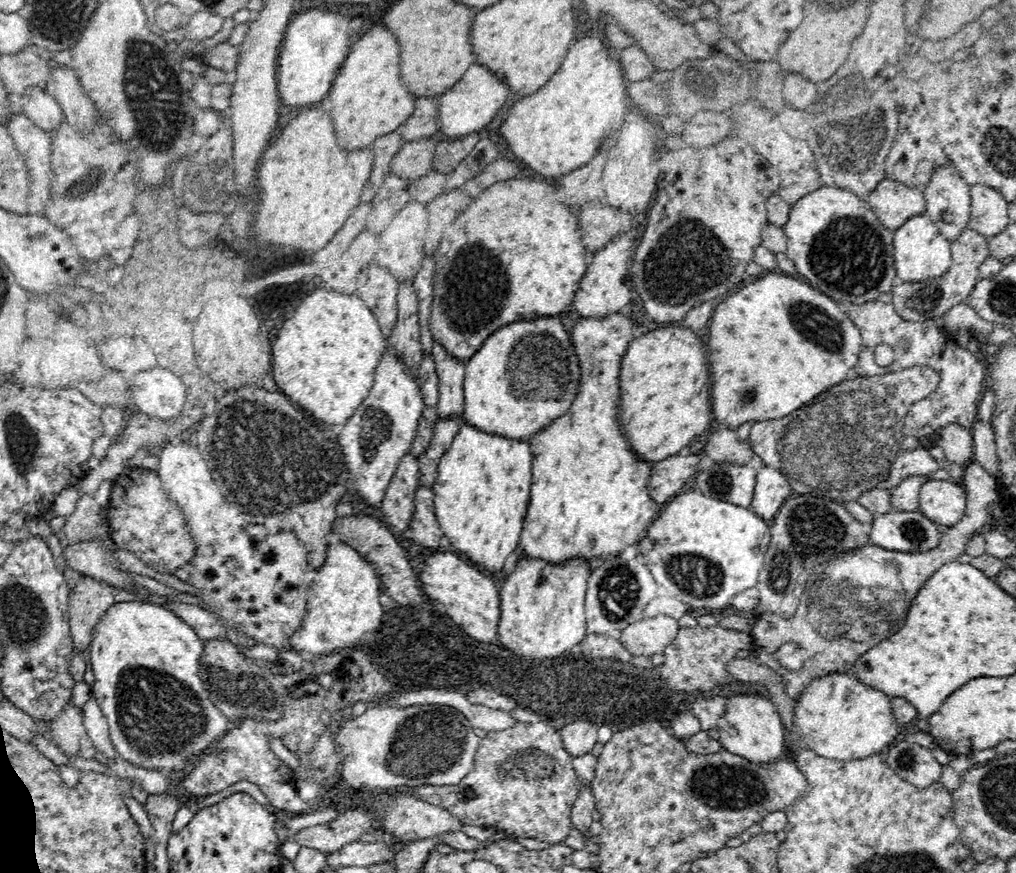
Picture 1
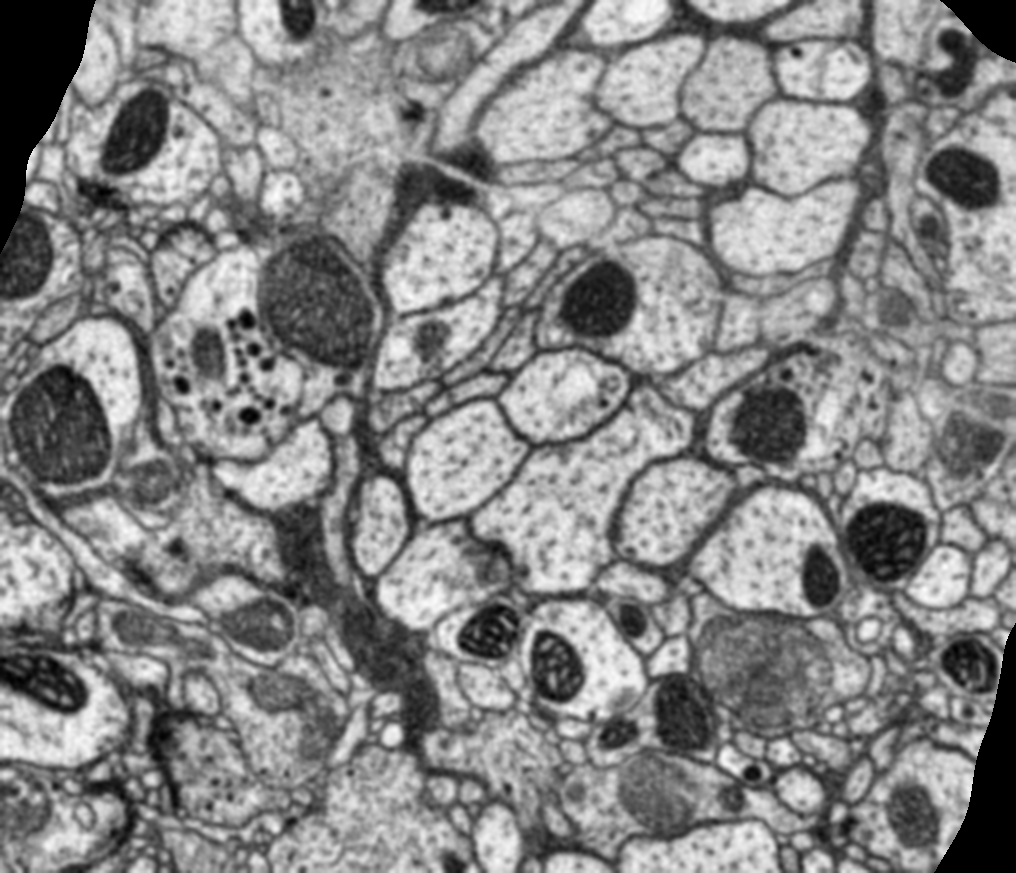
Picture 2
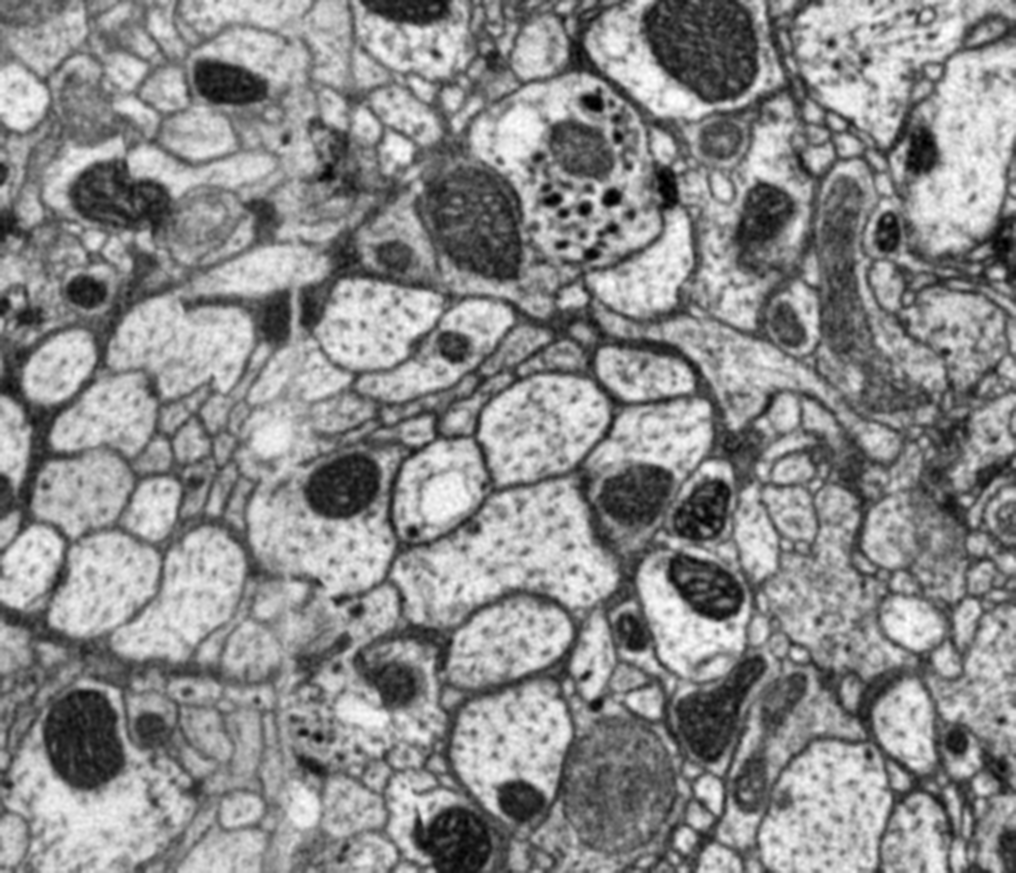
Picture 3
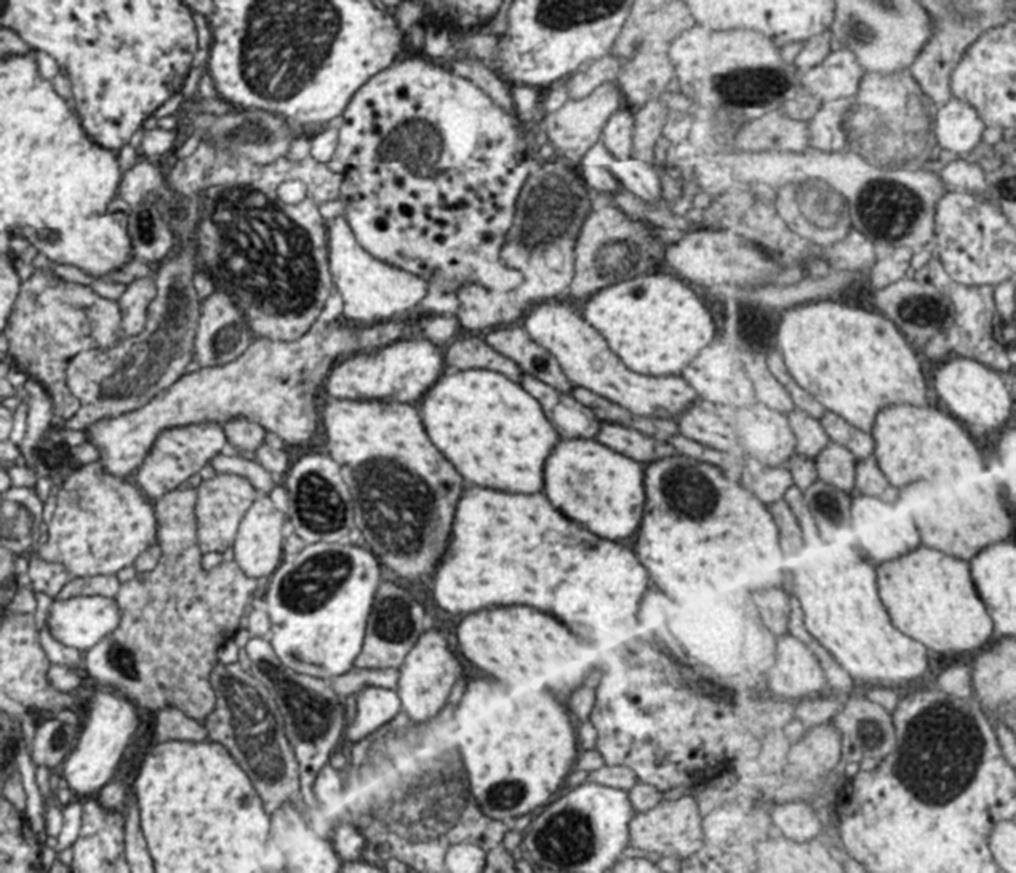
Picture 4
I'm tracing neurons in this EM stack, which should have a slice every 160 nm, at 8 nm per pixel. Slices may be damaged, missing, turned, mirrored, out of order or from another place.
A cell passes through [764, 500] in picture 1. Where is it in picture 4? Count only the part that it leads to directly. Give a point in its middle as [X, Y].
[375, 706]

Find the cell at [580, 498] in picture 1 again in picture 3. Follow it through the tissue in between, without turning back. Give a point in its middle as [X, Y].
[540, 538]

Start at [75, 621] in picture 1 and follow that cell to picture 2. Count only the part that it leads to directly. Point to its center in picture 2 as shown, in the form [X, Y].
[55, 319]

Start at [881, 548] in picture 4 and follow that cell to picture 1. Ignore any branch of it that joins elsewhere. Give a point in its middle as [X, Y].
[468, 105]

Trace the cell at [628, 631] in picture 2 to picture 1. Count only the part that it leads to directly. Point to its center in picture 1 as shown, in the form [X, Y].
[730, 483]

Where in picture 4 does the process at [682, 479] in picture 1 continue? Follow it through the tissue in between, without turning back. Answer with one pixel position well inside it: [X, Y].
[426, 675]

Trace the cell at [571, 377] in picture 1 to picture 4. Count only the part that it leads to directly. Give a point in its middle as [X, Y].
[599, 490]

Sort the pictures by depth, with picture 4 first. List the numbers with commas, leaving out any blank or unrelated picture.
4, 3, 2, 1

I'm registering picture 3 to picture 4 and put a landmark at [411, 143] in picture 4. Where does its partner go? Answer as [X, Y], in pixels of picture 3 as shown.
[590, 149]

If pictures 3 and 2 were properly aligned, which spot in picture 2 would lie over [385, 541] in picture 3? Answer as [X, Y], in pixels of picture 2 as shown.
[647, 362]

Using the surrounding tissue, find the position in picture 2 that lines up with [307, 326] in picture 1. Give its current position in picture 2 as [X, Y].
[430, 221]

